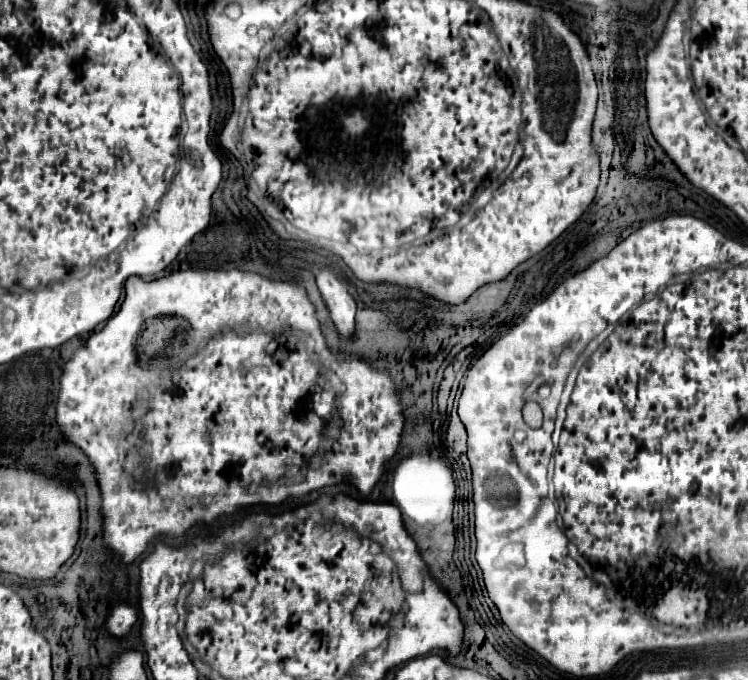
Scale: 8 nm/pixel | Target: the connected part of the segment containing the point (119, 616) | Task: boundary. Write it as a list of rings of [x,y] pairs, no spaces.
[[[118,601],[106,619],[106,629],[116,637],[124,637],[136,623],[136,617],[138,615],[132,605],[128,605],[126,601]]]

